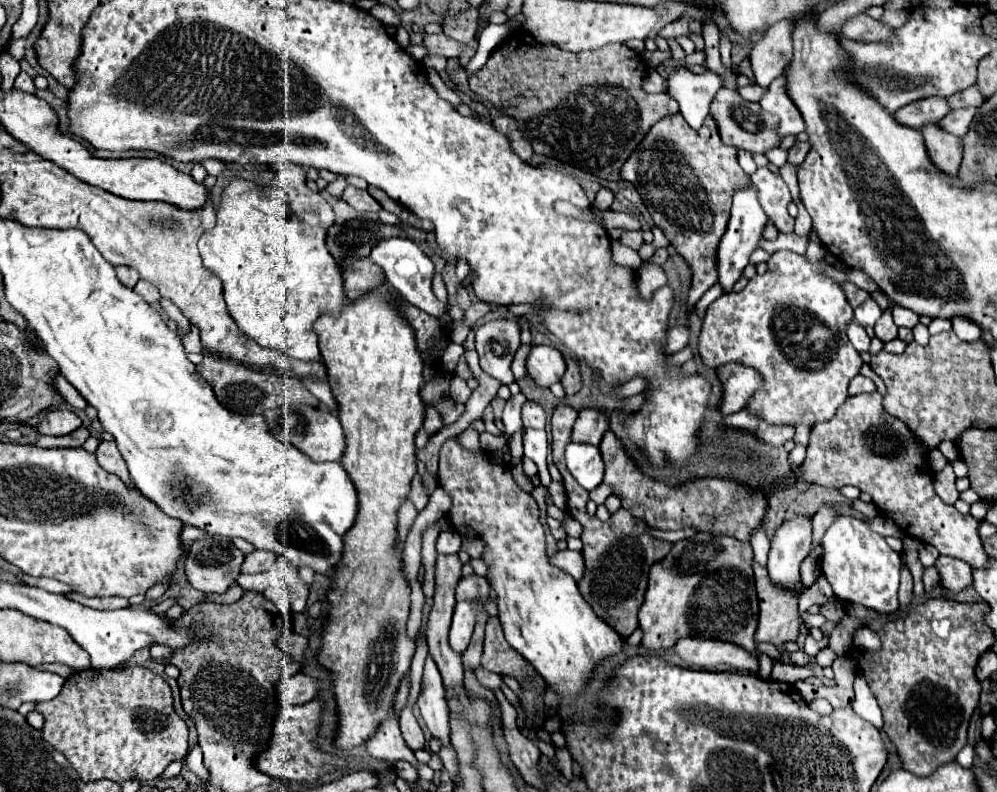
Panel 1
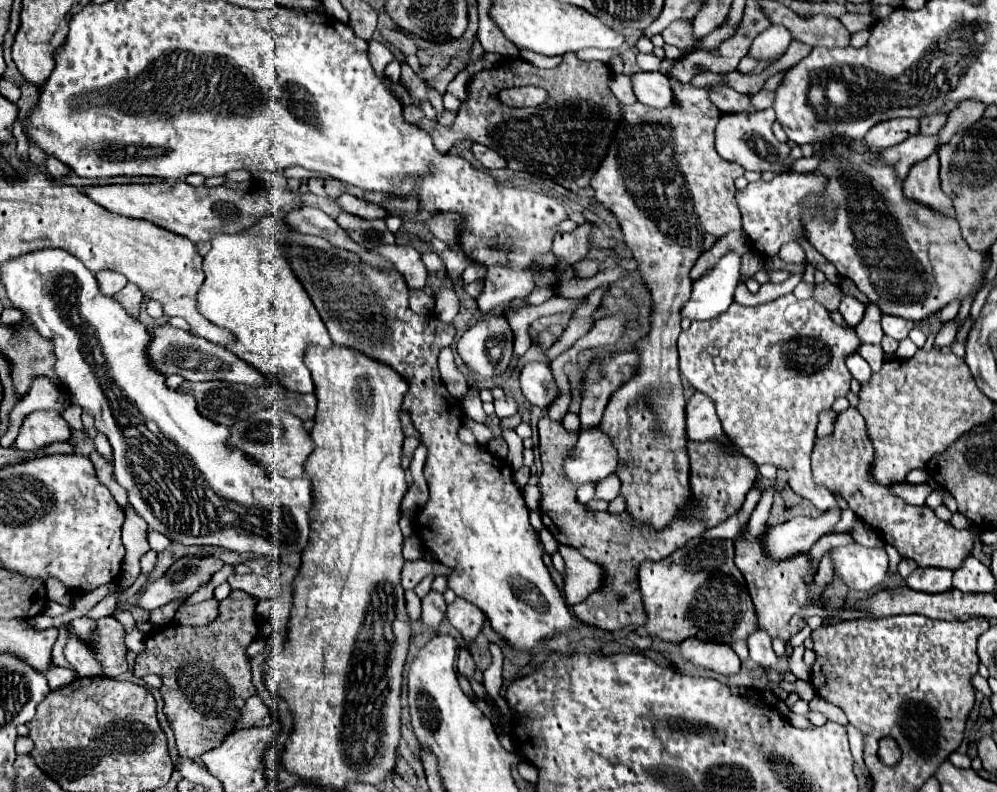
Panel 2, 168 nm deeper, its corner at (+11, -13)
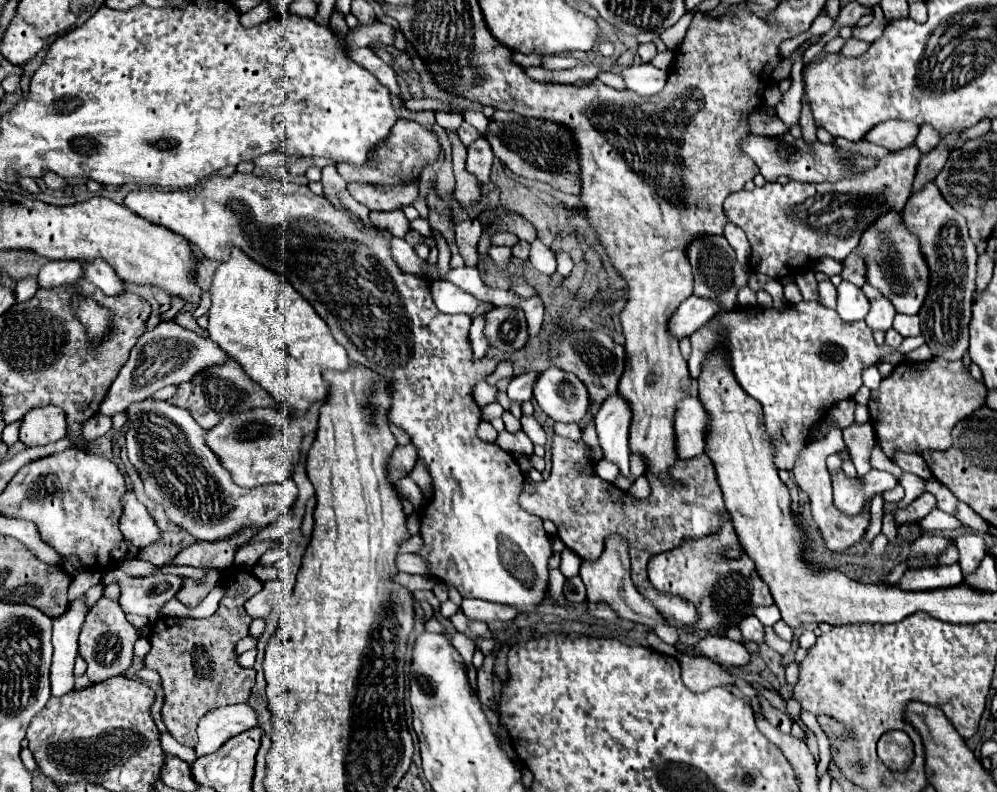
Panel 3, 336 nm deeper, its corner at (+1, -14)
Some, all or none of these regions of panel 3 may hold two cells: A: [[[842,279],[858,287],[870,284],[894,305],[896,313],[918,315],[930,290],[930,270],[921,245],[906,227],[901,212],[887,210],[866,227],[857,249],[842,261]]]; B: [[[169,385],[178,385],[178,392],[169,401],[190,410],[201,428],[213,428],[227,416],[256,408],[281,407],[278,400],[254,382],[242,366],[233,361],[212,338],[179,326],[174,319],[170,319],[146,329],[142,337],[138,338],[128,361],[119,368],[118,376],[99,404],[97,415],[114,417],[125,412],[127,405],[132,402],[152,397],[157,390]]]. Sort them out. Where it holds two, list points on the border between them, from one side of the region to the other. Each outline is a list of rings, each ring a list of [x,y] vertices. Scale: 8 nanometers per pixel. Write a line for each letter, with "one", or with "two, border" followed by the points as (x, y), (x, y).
A: two, border (857, 249), (858, 255), (865, 267), (866, 282)
B: two, border (230, 358), (222, 365), (213, 365), (203, 369), (191, 379), (178, 385)

